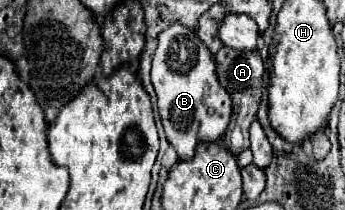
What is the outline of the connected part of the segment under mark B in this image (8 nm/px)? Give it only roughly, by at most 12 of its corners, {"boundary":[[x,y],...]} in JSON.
{"boundary":[[195,31],[157,41],[151,81],[167,141],[217,141],[231,97]]}

